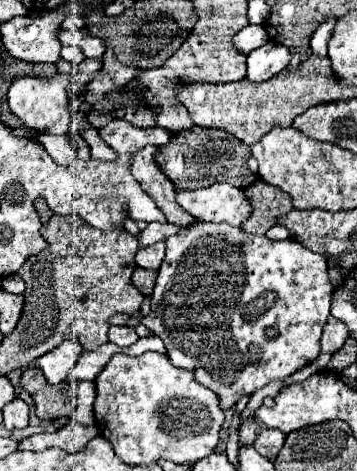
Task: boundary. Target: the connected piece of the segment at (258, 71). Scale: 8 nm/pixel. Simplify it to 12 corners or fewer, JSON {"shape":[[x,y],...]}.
{"shape":[[268,41],[248,55],[248,79],[266,81],[290,63],[284,45]]}

